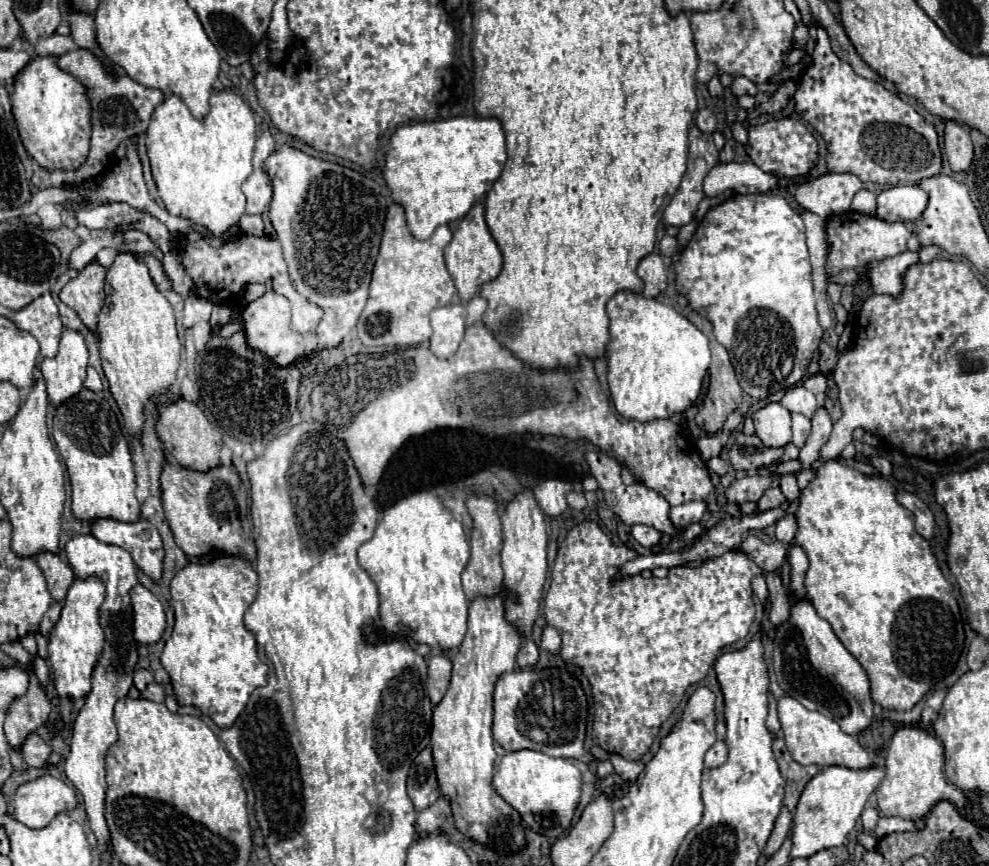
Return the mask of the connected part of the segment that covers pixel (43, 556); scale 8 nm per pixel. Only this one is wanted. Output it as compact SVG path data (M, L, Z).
M39 552L37 564L43 570L43 576L47 580L47 588L49 588L53 602L61 602L65 598L69 584L75 580L73 570L65 562L61 562L61 558L57 554L49 554L49 552Z

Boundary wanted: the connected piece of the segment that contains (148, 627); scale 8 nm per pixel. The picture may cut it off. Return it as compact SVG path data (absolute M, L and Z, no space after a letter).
M137 584L131 594L133 606L133 636L139 644L155 644L159 642L166 628L166 615L157 596L147 590L143 584Z

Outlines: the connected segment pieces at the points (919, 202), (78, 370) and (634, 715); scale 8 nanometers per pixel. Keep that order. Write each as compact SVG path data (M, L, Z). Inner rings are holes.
M903 184L883 190L877 196L877 216L889 222L913 222L927 208L929 194L917 184Z
M65 326L57 356L41 358L39 370L47 382L49 400L55 406L65 402L69 396L75 396L83 388L83 380L87 376L87 346L83 336Z
M585 522L585 524L579 524L575 526L573 530L569 530L567 538L563 540L563 544L559 546L559 552L557 552L557 560L555 560L555 566L553 566L553 572L551 572L551 588L545 596L545 616L547 616L547 624L555 626L563 638L563 644L561 644L561 656L563 660L567 662L573 662L575 666L581 666L585 676L589 678L591 686L593 686L593 700L595 700L595 720L593 720L593 730L595 730L595 736L597 736L597 744L607 750L609 754L619 754L623 756L625 760L639 760L653 744L653 740L657 738L659 734L659 728L661 724L671 716L671 712L679 706L679 702L683 700L683 694L685 690L695 684L695 682L701 682L709 668L713 666L717 654L721 652L721 648L737 642L737 640L743 640L747 634L749 634L749 628L755 620L755 606L753 606L753 588L751 588L751 580L759 574L763 574L763 570L741 550L731 550L731 552L725 552L723 556L719 558L711 558L711 560L705 560L703 564L699 566L675 566L669 570L669 574L665 578L643 578L641 574L637 576L629 576L629 578L623 578L623 580L617 580L615 574L617 570L633 558L633 550L629 548L621 548L621 546L613 546L611 540L603 534L603 530L597 526L597 524L591 524L591 522Z

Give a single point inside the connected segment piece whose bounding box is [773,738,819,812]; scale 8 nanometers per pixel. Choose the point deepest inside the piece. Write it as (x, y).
(796, 776)

